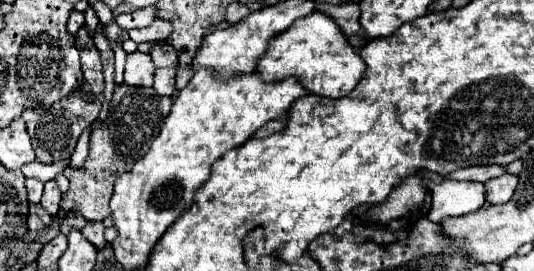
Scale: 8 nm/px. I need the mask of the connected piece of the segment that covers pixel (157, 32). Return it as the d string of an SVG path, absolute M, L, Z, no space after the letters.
M154 19L152 25L144 27L144 29L132 29L128 31L130 39L136 43L144 43L144 41L160 41L170 37L172 33L172 23L166 19Z

